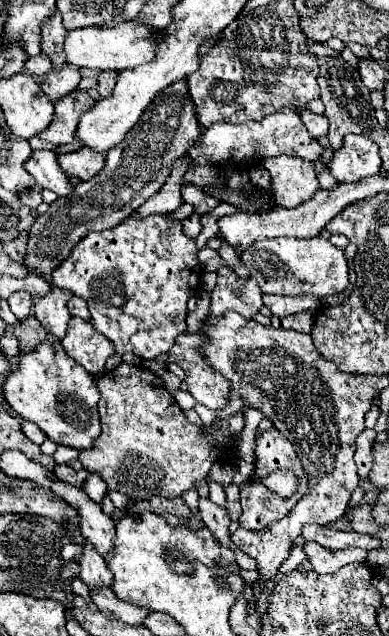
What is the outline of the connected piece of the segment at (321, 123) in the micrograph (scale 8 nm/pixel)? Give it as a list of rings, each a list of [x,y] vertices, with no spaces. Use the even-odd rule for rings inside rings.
[[[299,108],[299,116],[307,128],[307,132],[313,136],[313,138],[319,138],[319,136],[327,136],[327,128],[329,128],[329,122],[325,116],[319,116],[319,114],[313,114],[309,112],[307,108]]]

